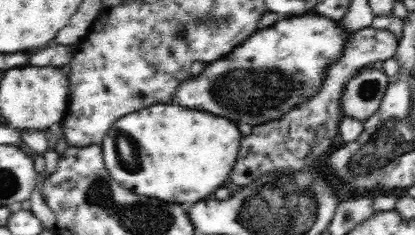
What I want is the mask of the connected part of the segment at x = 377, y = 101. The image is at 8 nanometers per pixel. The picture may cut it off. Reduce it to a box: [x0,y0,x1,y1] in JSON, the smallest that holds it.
[341,68,389,121]

